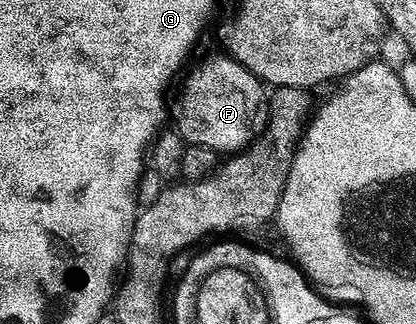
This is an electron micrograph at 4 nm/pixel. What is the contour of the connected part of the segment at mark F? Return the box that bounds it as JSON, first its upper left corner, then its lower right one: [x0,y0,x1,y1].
[175,54,269,154]

